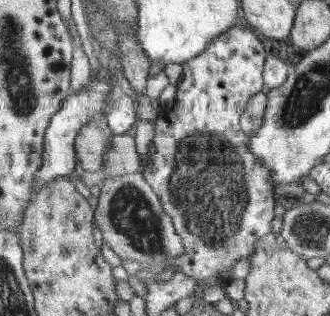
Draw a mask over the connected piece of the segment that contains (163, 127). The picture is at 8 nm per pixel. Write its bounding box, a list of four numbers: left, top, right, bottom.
[144,24,273,282]

